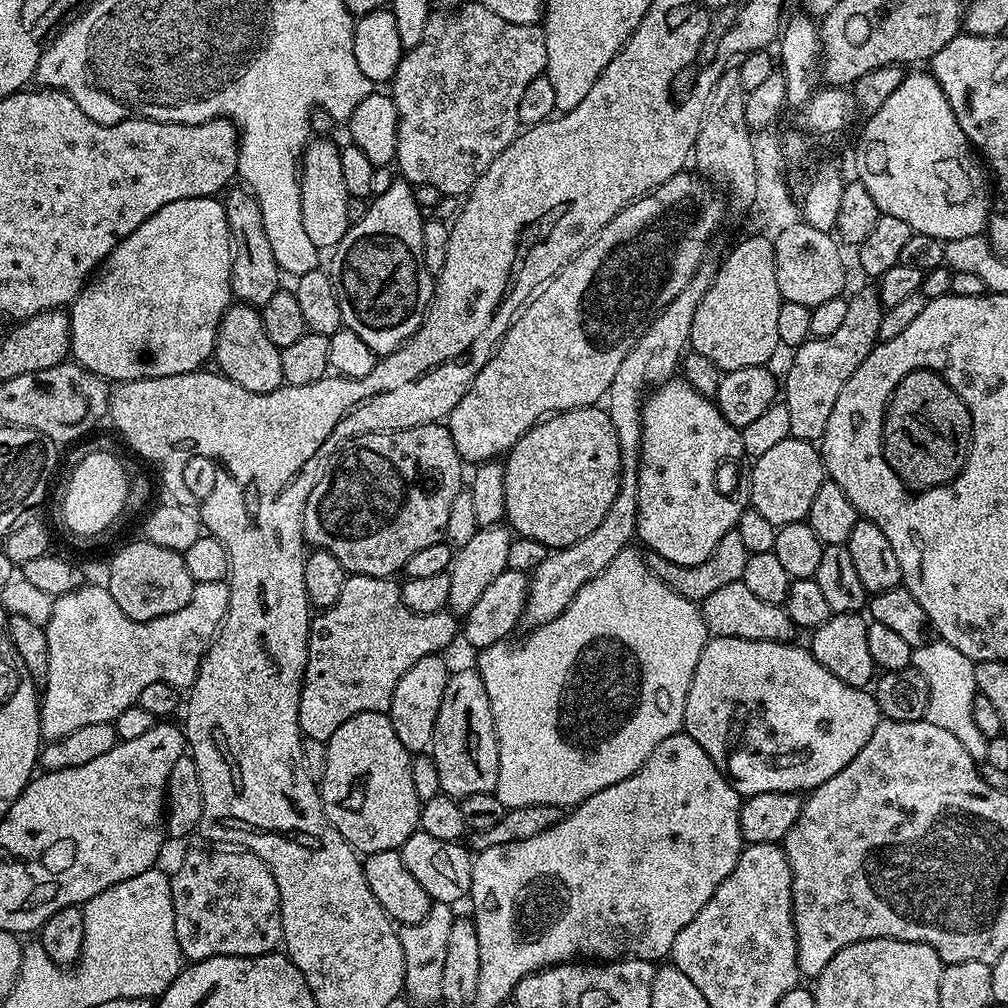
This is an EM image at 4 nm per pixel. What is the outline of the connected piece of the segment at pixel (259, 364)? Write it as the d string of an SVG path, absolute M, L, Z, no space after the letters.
M236 302L224 311L216 335L214 364L224 377L251 392L273 392L284 384L280 349L266 338L260 313L249 304Z

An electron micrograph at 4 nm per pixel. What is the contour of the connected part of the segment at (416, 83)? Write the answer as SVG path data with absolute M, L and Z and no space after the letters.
M479 2L455 10L436 10L428 17L422 42L407 49L390 82L390 95L398 110L398 150L394 161L399 175L415 186L434 186L445 197L463 197L482 174L514 142L521 127L518 102L534 78L545 75L546 38L540 24L518 26L490 14Z

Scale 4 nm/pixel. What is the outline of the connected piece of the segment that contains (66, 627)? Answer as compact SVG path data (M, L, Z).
M91 582L73 592L55 597L52 601L50 622L46 625L46 643L50 645L50 670L42 681L40 701L40 735L45 741L66 738L82 726L96 722L113 723L122 710L133 707L139 701L142 690L150 682L166 682L181 690L191 689L196 683L200 659L210 651L214 637L220 631L220 623L228 612L230 594L225 582L202 582L192 590L190 602L174 614L162 614L153 620L135 620L122 614L118 602L107 587Z

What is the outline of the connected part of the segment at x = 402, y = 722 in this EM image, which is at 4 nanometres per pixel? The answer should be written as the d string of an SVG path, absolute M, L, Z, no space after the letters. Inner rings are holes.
M440 654L418 658L418 662L398 678L398 686L394 686L394 698L390 698L390 710L386 715L394 726L394 734L398 734L398 742L406 746L409 754L424 754L432 747L434 722L438 722L438 706L442 706L442 694L450 675L444 658Z

